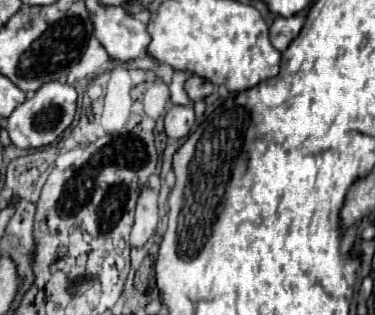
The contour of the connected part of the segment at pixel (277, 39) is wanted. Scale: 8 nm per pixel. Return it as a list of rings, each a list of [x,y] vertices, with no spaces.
[[[277,16],[275,22],[271,24],[269,28],[269,36],[271,36],[271,44],[279,50],[279,52],[285,52],[287,46],[291,44],[291,40],[299,34],[299,30],[303,28],[303,22],[305,18],[303,16],[289,16],[289,18],[283,18],[283,16]]]

